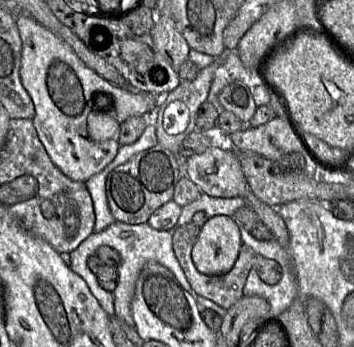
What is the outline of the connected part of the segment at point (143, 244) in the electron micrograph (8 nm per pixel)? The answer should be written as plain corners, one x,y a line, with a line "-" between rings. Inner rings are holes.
115,221
103,231
98,233
93,232
75,250
69,253
71,259
70,268
86,282
92,295
110,317
116,317
129,326
135,327
131,303
135,294
138,277
148,262
156,262
169,269
182,287
195,299
192,294
196,294
196,292
190,286
175,256
172,236
172,230
157,230
152,228
147,222
142,224
127,224
-
103,245
116,249
121,257
120,264
116,267
118,271
118,283
113,293
104,290
99,285
96,275
87,266
88,257
94,255
96,250

